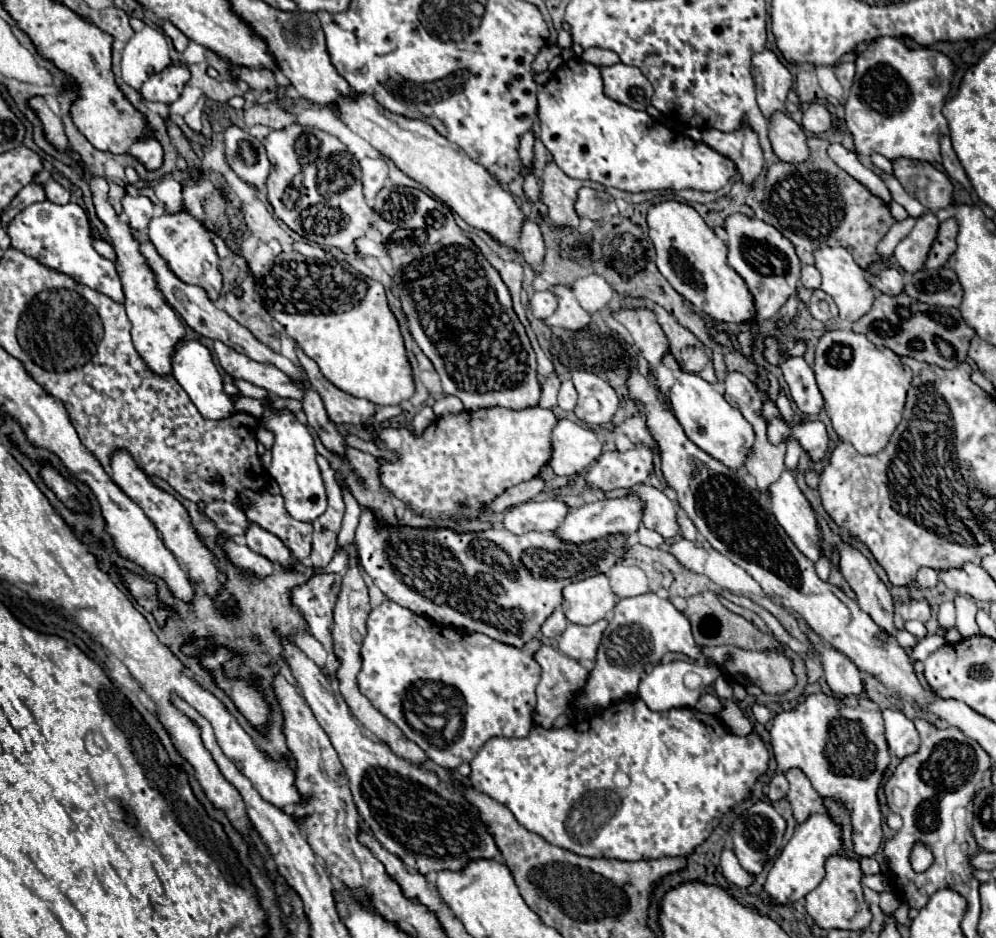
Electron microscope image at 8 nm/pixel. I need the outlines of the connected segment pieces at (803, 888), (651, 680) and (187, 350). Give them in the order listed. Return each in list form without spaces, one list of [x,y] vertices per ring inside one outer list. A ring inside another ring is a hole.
[[[813,815],[811,819],[807,819],[803,825],[799,825],[791,841],[783,847],[781,855],[775,859],[767,875],[763,889],[769,901],[773,905],[785,905],[803,899],[809,891],[813,891],[823,881],[825,859],[839,851],[841,851],[841,827],[833,823],[831,817],[825,815]]]
[[[687,661],[659,663],[659,665],[653,667],[651,673],[647,673],[639,681],[637,697],[643,699],[647,703],[647,707],[651,707],[651,711],[667,711],[667,709],[673,709],[673,707],[695,707],[695,703],[699,701],[705,687],[711,685],[719,675],[721,675],[721,671],[717,667],[707,667],[705,663],[687,663]],[[691,671],[699,677],[695,687],[687,687],[683,683],[683,679]]]
[[[183,341],[175,349],[175,359],[173,359],[173,377],[177,383],[185,389],[197,411],[211,421],[221,421],[233,415],[233,403],[231,399],[223,393],[223,381],[221,375],[213,363],[213,357],[207,347],[203,347],[199,341]]]

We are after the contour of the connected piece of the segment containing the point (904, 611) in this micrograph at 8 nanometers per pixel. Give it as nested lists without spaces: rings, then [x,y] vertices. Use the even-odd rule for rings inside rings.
[[[909,599],[909,601],[903,601],[899,605],[895,605],[895,629],[905,629],[905,623],[909,619],[917,619],[921,623],[927,623],[931,617],[931,607],[925,599],[921,601],[915,601],[915,599]]]

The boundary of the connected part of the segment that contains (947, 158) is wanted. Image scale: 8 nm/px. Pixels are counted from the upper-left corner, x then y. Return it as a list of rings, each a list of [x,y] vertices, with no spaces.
[[[943,135],[943,137],[939,139],[939,143],[941,143],[941,163],[943,163],[945,171],[947,171],[947,175],[949,175],[951,179],[959,181],[959,183],[961,183],[963,187],[967,187],[969,191],[973,191],[973,187],[971,187],[971,183],[969,183],[969,179],[967,179],[967,175],[965,175],[965,169],[961,167],[959,159],[957,159],[953,147],[951,147],[949,135]]]

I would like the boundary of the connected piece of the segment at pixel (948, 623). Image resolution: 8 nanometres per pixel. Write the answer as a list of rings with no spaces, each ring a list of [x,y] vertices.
[[[943,603],[939,609],[939,627],[941,629],[951,629],[955,627],[955,605],[953,603]]]

